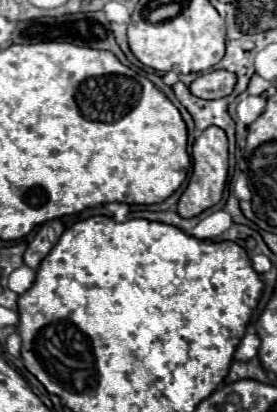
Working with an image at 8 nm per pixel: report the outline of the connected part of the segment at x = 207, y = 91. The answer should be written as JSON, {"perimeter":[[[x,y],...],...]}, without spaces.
{"perimeter":[[[213,70],[201,74],[195,82],[191,82],[189,90],[197,98],[205,100],[215,100],[215,98],[225,98],[235,90],[237,76],[229,70]]]}

